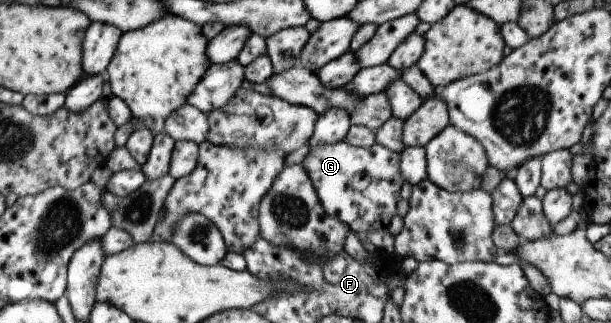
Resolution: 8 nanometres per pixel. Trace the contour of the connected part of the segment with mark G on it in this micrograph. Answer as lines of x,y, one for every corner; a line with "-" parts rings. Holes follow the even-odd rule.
345,141
333,145
309,148
307,157
301,163
305,168
319,203
326,214
337,218
356,234
387,229
389,220
396,214
396,203
401,199
400,189
404,179
399,169
400,155
381,144
371,147
353,147
-
355,173
369,176
368,186
361,191
349,187

